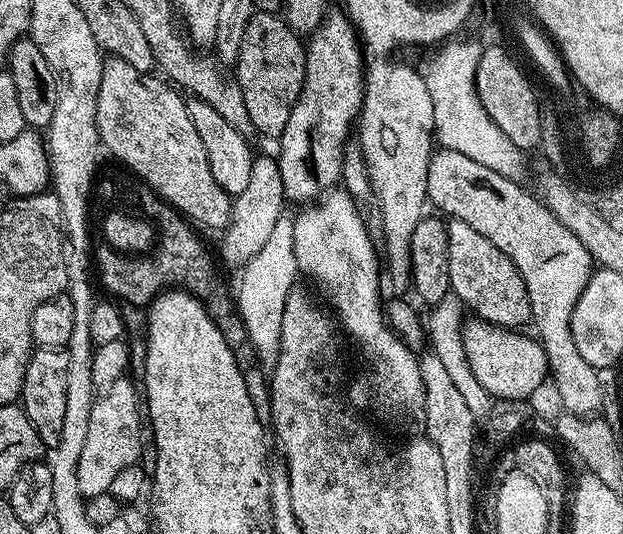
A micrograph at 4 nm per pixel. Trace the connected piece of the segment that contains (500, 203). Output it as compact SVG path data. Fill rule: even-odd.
M439 147L430 158L430 173L426 183L428 200L434 204L447 217L468 222L472 230L477 230L479 234L484 234L492 246L497 246L499 250L504 250L520 270L520 278L524 278L524 286L528 290L530 299L530 318L533 327L538 327L536 339L542 345L546 355L546 366L549 375L554 380L554 388L558 391L558 396L562 399L562 404L567 413L572 416L590 418L602 407L602 394L600 385L597 382L597 368L593 368L584 358L580 358L580 350L576 350L576 338L572 338L572 310L576 310L576 302L580 302L580 294L588 286L592 275L592 261L584 242L564 226L552 213L546 209L545 203L537 195L525 192L517 179L502 177L496 170L488 166L482 166L479 162L466 154L457 153L456 150Z

